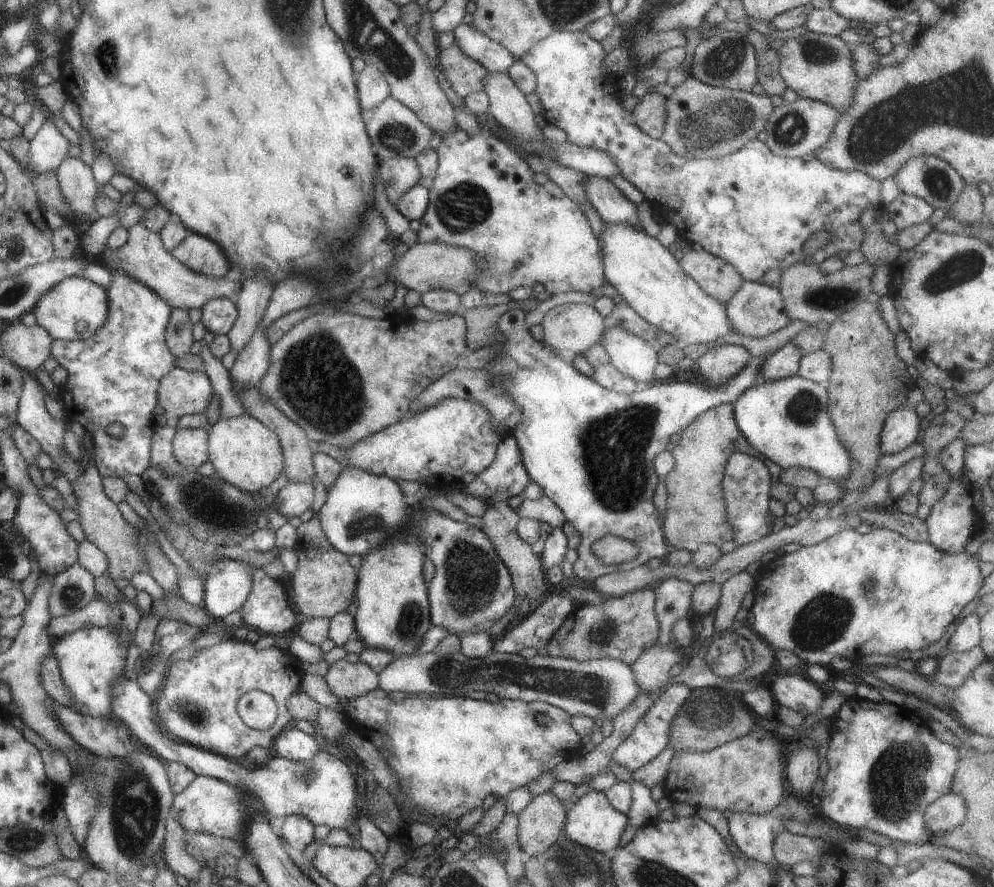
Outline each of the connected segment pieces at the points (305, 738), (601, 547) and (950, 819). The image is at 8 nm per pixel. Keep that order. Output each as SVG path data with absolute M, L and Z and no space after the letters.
M292 725L283 729L274 739L271 754L286 758L290 761L304 761L318 749L314 736L295 729Z
M613 534L603 535L589 546L593 556L601 564L619 564L637 556L639 549L634 542L617 538Z
M947 791L930 802L923 811L925 826L930 835L955 828L964 817L964 802L956 794Z

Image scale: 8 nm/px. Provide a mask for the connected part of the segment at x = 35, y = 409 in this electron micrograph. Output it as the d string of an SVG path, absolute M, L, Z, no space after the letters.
M20 371L21 392L16 404L16 424L19 425L27 434L30 434L36 443L39 443L42 452L47 453L52 460L52 467L58 468L59 472L63 472L65 478L71 484L83 472L84 467L81 462L76 462L69 458L69 455L61 446L63 436L63 418L52 418L47 413L45 405L43 405L43 391L39 381L35 379L35 375Z

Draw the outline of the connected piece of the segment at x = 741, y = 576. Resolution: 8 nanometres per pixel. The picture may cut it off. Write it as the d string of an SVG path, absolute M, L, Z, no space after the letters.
M742 570L720 584L720 597L717 606L711 612L715 633L730 630L735 613L741 609L741 600L752 590L754 581L754 576Z

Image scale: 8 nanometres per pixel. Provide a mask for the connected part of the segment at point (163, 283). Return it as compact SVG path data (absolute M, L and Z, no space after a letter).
M135 223L127 228L127 238L119 248L103 249L102 254L103 262L107 264L109 270L111 267L119 269L128 277L150 288L173 309L188 311L191 308L200 308L209 299L228 298L235 285L235 282L229 282L224 277L211 278L189 270L165 252L159 236L147 230L141 223Z

